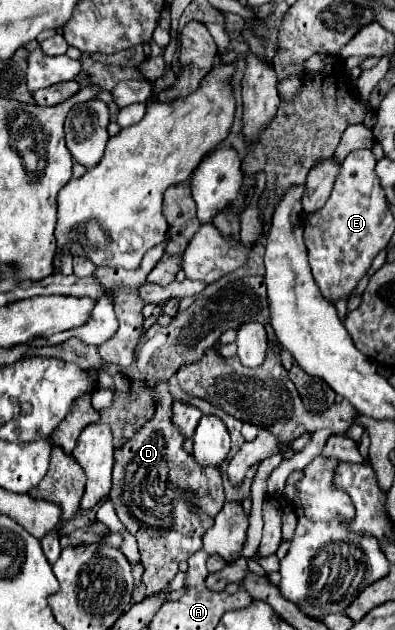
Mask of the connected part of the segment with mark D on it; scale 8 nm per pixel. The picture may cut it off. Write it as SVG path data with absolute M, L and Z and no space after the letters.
M167 384L155 392L155 418L147 422L135 436L119 450L115 450L115 464L113 464L113 484L109 492L109 500L115 506L115 512L119 520L125 524L125 528L137 538L141 564L145 566L143 582L147 586L147 596L163 590L179 572L179 562L187 560L191 554L195 554L201 548L201 536L203 532L213 524L213 518L223 508L225 494L223 494L223 480L219 468L199 468L195 460L191 460L191 454L183 450L183 438L179 432L175 432L175 426L171 424L171 394L167 390Z

